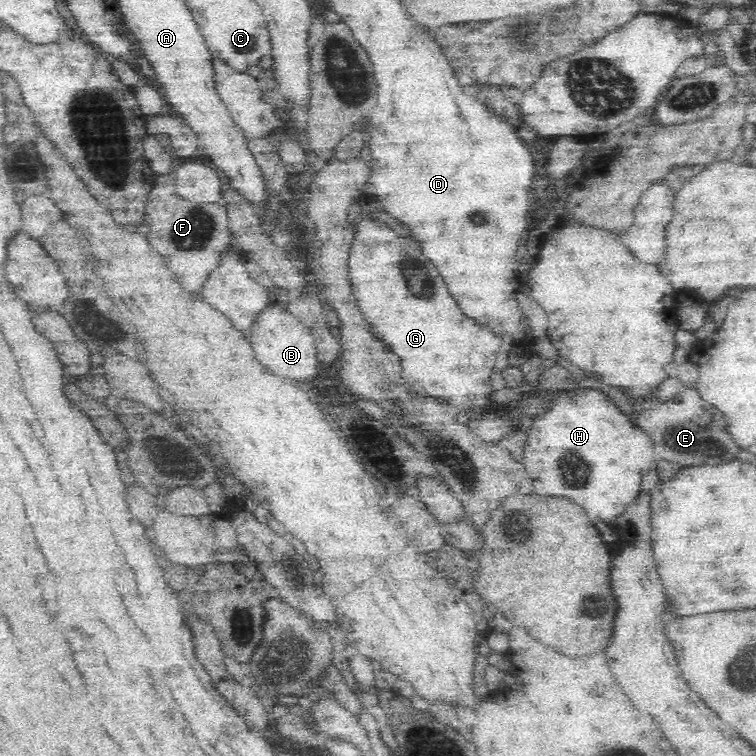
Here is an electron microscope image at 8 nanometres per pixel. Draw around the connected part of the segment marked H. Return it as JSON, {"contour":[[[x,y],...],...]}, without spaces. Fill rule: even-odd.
{"contour":[[[592,388],[582,390],[578,398],[562,394],[550,412],[532,419],[522,462],[534,493],[542,496],[550,496],[552,492],[554,495],[566,494],[584,506],[592,522],[612,525],[615,518],[638,496],[642,476],[654,462],[654,444],[642,430],[634,428],[632,422],[608,398]],[[558,470],[562,470],[563,474],[558,474]],[[582,470],[587,475],[590,473],[586,486],[586,475],[582,478],[578,474]]]}

